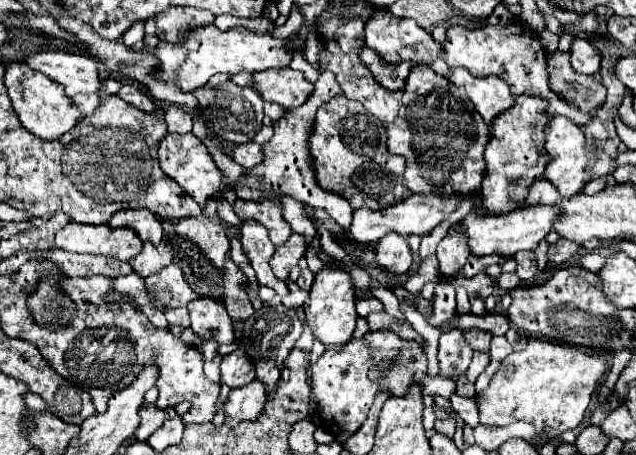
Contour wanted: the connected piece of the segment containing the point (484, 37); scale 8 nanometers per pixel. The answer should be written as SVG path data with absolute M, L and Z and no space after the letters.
M496 24L496 26L486 26L482 30L466 30L462 26L450 26L448 36L444 42L444 58L450 68L466 68L470 74L478 78L486 76L498 76L508 82L510 90L514 96L536 96L544 98L548 102L548 116L566 116L570 118L576 126L586 126L594 116L596 110L584 114L582 110L574 108L568 104L560 94L556 94L550 84L548 84L548 70L546 70L546 52L540 44L540 38L536 32L530 34L530 28L524 24Z

